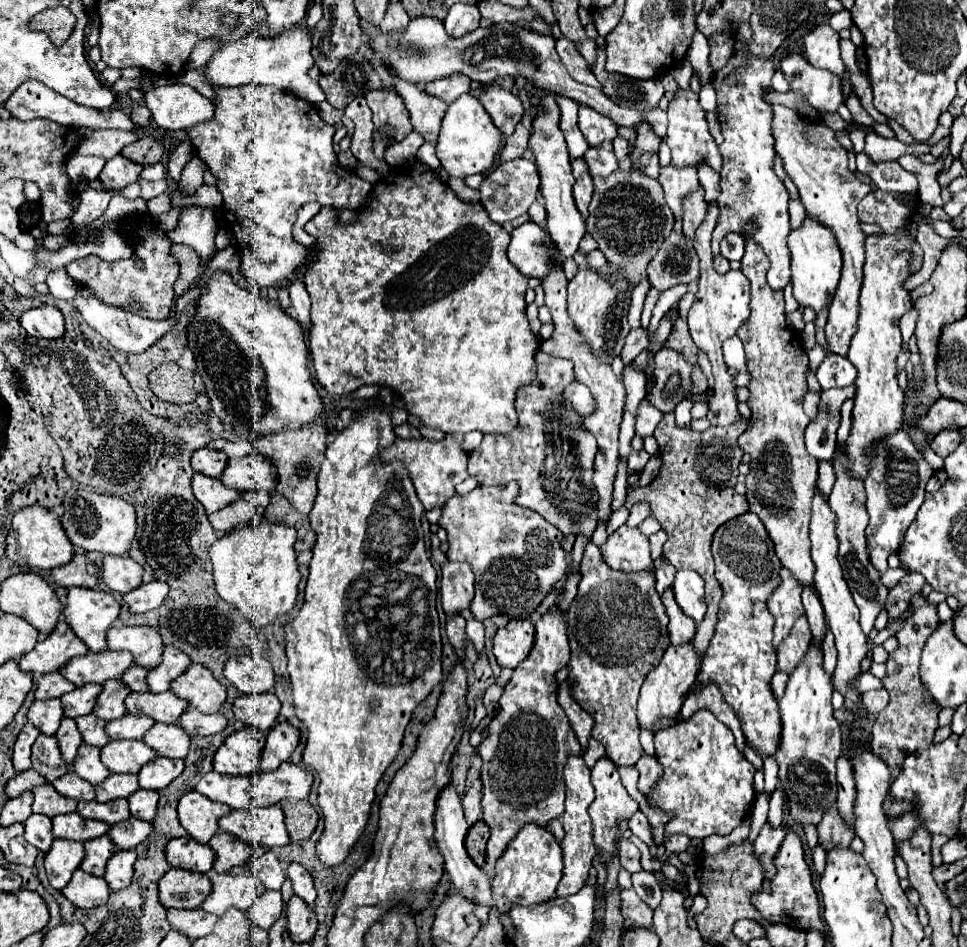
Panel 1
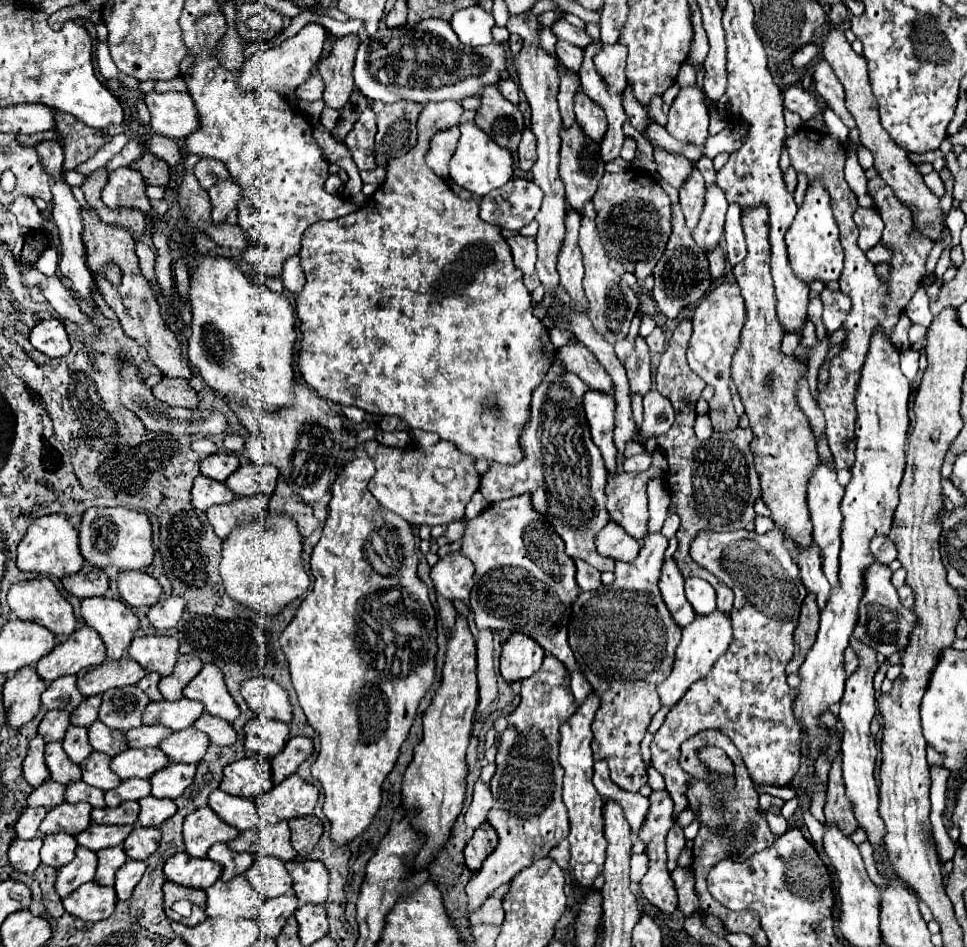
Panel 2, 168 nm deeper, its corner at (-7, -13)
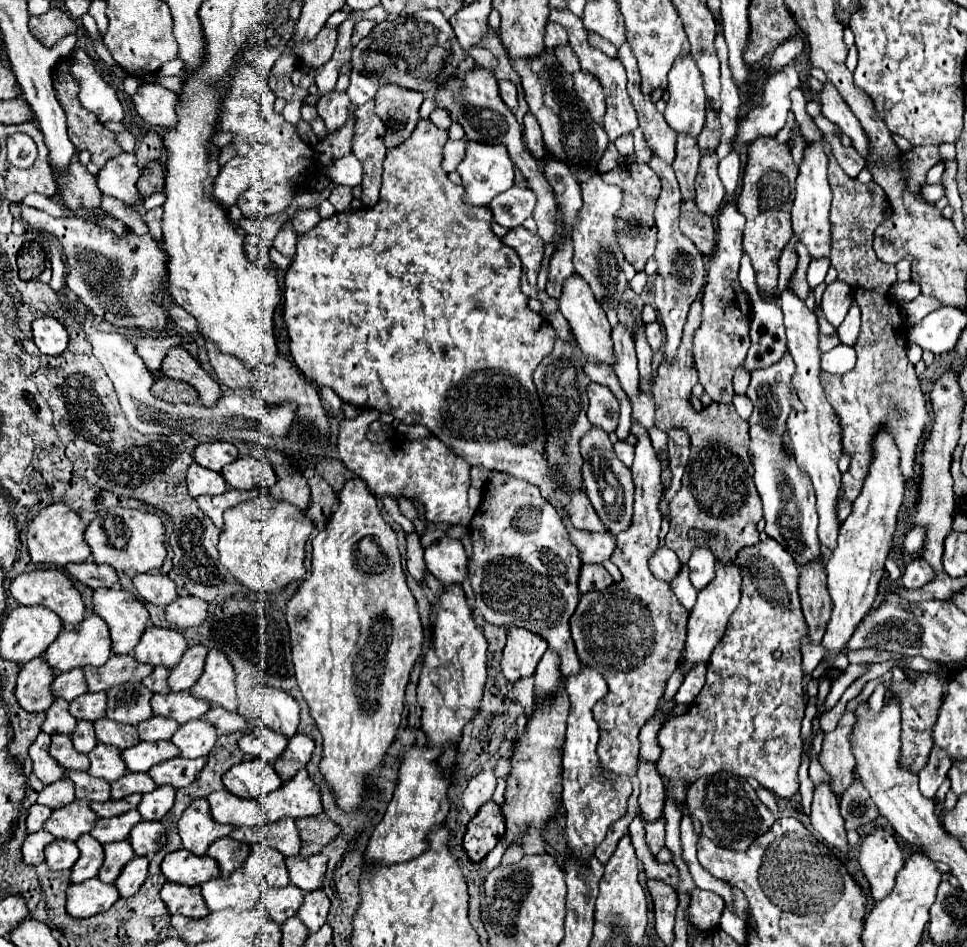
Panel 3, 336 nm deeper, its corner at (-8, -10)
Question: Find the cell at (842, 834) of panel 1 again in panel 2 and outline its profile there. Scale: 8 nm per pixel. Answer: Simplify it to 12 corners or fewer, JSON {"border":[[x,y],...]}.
{"border":[[842,758],[832,760],[824,814],[850,836],[858,822],[842,780]]}

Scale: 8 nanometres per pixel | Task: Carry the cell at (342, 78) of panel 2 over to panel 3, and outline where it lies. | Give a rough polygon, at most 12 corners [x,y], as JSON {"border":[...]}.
{"border":[[333,91],[317,101],[327,135],[345,123],[351,99]]}

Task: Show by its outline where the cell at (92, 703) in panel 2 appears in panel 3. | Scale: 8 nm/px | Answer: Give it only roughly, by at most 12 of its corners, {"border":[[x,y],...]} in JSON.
{"border":[[85,693],[69,703],[75,719],[105,717],[105,693]]}

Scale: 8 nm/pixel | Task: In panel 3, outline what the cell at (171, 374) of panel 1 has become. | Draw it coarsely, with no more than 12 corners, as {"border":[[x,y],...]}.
{"border":[[157,379],[153,395],[167,403],[199,403],[189,383]]}

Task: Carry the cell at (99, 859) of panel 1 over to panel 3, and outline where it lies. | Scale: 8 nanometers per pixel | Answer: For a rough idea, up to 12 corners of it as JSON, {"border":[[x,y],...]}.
{"border":[[129,841],[107,843],[99,869],[103,883],[113,883],[133,859]]}

